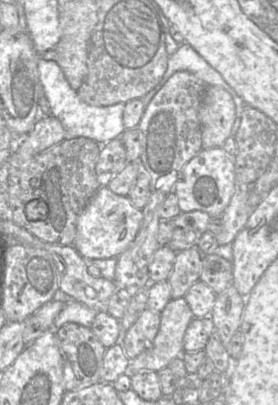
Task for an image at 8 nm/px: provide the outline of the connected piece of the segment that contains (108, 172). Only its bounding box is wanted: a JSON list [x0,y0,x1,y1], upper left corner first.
[96,138,127,186]

